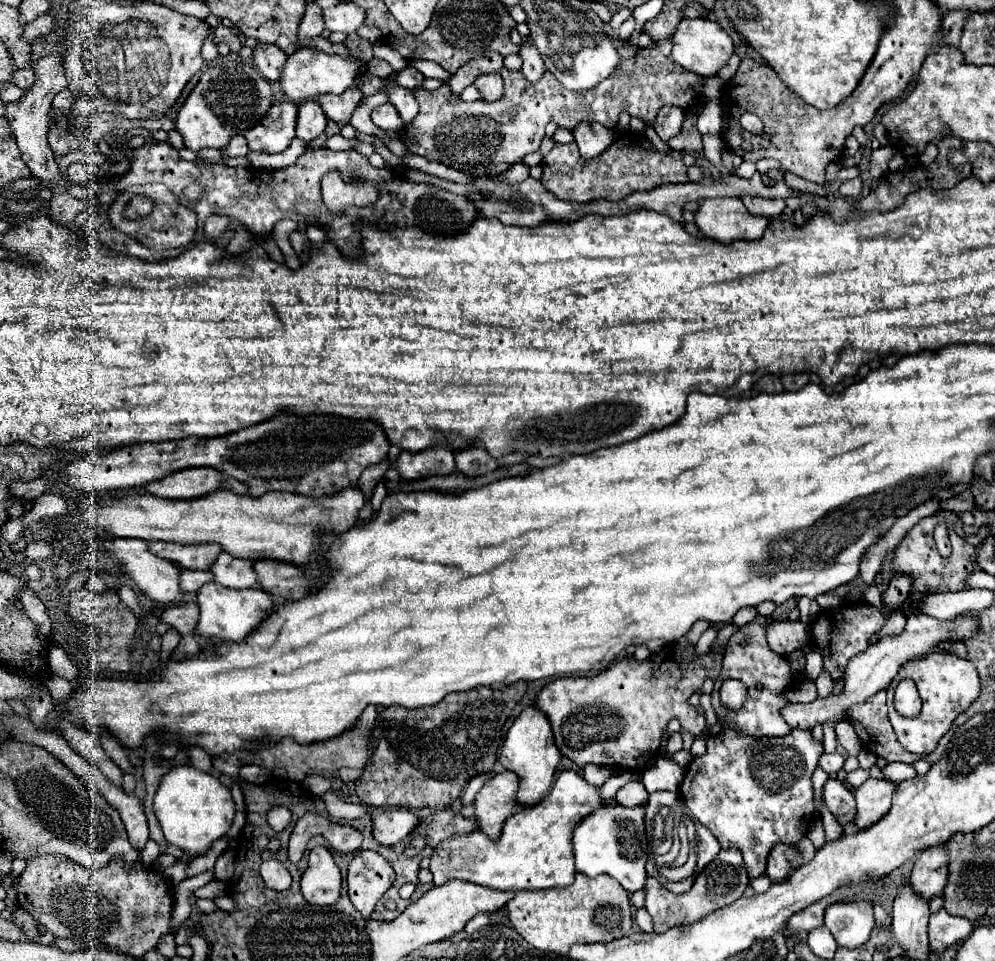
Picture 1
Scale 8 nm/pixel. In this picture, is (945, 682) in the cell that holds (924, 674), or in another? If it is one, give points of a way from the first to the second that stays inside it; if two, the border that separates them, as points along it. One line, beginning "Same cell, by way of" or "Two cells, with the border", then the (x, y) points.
Same cell, by way of (945, 684)

